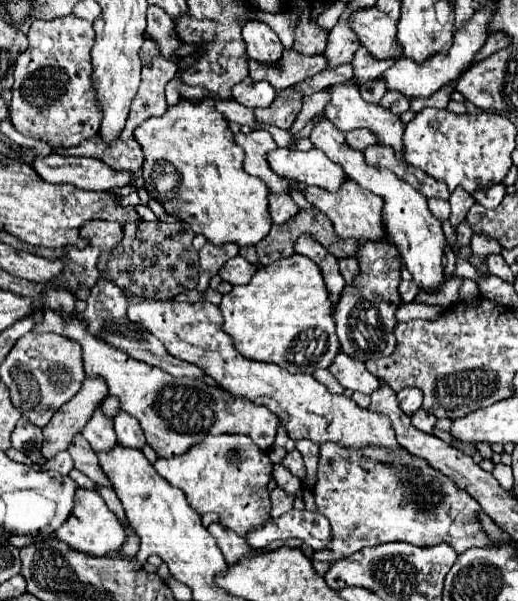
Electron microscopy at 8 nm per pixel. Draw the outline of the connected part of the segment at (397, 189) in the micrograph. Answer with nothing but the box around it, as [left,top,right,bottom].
[311,120,445,292]

